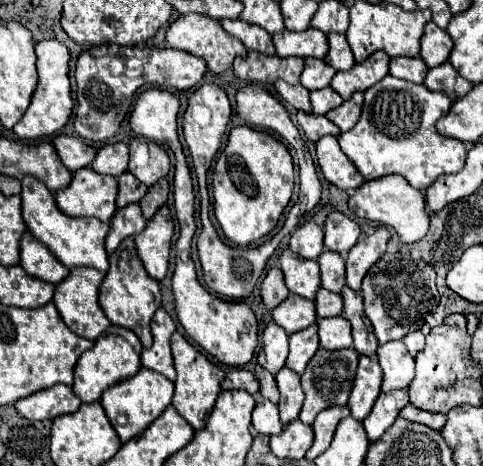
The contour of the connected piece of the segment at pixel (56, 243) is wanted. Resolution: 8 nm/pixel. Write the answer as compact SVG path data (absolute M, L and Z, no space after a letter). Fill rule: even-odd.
M36 177L22 179L20 195L22 195L22 217L28 225L28 231L34 233L38 241L48 245L48 249L52 249L52 253L66 267L94 267L102 273L108 271L108 253L104 249L104 241L110 231L110 225L104 225L102 221L92 221L86 217L68 217L60 213L60 209L56 207L54 195Z

